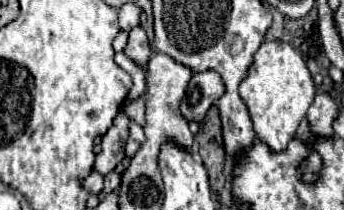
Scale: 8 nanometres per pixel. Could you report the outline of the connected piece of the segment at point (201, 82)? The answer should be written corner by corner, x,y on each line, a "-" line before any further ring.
195,72
189,80
187,92
181,100
181,114
191,122
201,122
207,110
223,96
225,84
217,72

